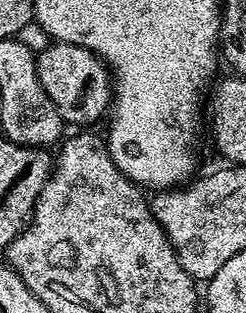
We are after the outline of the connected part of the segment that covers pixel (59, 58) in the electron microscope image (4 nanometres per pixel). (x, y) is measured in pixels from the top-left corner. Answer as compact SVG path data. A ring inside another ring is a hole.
M50 41L47 44L47 47L42 52L39 50L36 55L36 77L40 81L40 85L44 85L44 93L48 93L48 97L52 97L52 101L58 107L63 124L75 123L73 126L78 129L94 125L94 122L102 114L103 118L112 107L112 80L106 64L93 51L84 49L80 45L57 41Z

